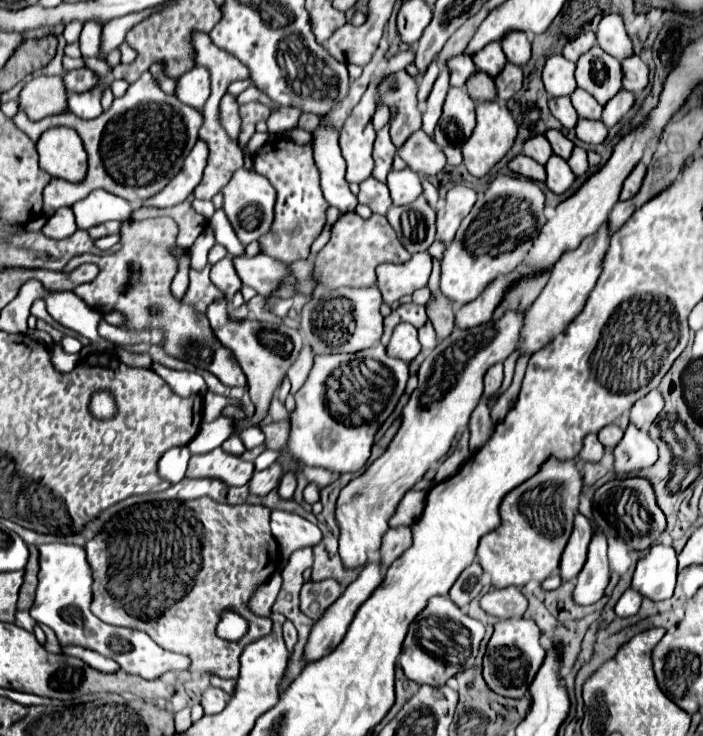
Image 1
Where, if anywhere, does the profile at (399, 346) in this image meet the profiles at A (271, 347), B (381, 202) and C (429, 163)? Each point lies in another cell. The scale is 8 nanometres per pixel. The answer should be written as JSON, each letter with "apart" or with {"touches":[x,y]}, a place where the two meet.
{"A":"apart","B":"apart","C":"apart"}

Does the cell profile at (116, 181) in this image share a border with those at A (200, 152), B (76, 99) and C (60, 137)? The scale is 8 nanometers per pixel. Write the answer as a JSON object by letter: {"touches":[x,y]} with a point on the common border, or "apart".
{"A":{"touches":[174,176]},"B":{"touches":[84,118]},"C":{"touches":[83,146]}}

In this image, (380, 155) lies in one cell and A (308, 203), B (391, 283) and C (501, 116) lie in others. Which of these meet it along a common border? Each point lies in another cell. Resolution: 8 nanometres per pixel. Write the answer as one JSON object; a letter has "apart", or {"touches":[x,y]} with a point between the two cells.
{"A":"apart","B":"apart","C":"apart"}

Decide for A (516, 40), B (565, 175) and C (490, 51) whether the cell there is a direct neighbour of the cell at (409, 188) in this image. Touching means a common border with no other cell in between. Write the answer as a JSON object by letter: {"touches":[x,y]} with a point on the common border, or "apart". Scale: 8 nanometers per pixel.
{"A":"apart","B":"apart","C":"apart"}

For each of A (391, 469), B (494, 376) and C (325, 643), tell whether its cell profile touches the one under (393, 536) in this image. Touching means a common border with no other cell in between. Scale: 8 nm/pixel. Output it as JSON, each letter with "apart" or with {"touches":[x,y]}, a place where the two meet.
{"A":{"touches":[381,542]},"B":"apart","C":{"touches":[381,563]}}

